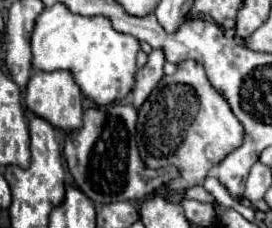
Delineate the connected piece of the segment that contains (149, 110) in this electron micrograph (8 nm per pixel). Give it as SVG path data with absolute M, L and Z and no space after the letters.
M183 61L177 65L177 73L171 77L165 75L139 107L135 141L141 159L149 169L167 165L179 169L179 177L167 181L165 189L183 193L193 185L203 185L209 169L243 143L243 125L239 125L239 119L231 113L227 101L211 89L203 65L197 61Z

